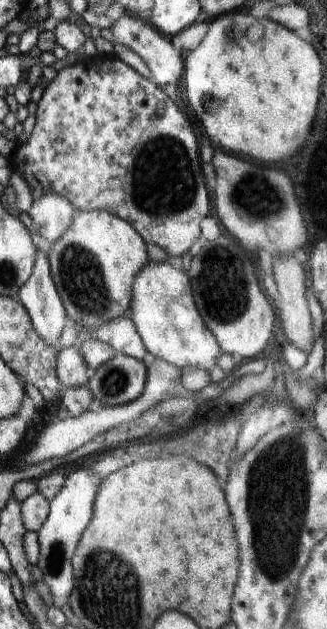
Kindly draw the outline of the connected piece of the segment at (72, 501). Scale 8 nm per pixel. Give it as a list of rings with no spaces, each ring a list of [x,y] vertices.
[[[81,468],[65,476],[61,490],[49,501],[49,514],[36,532],[40,544],[38,566],[43,571],[43,581],[51,589],[55,606],[61,608],[68,603],[69,595],[75,586],[71,559],[76,551],[83,531],[94,515],[94,502],[103,480],[91,469]]]

